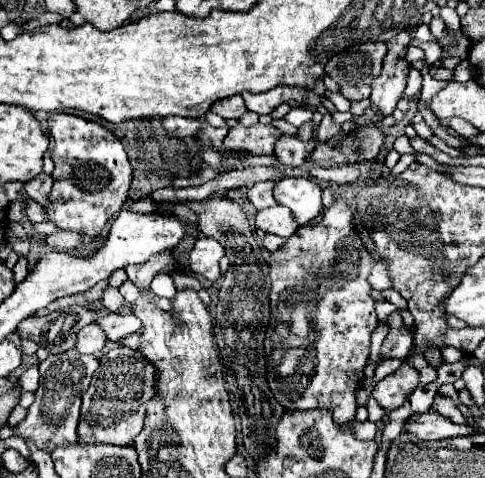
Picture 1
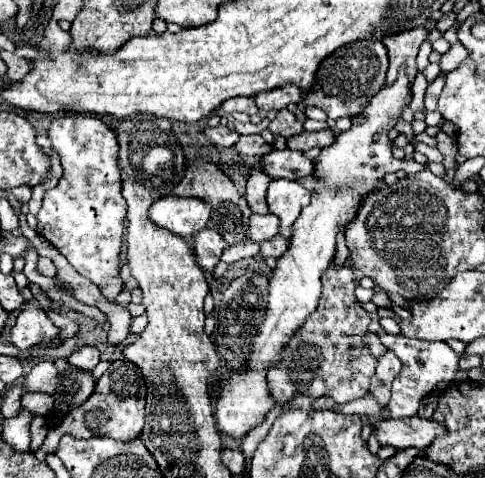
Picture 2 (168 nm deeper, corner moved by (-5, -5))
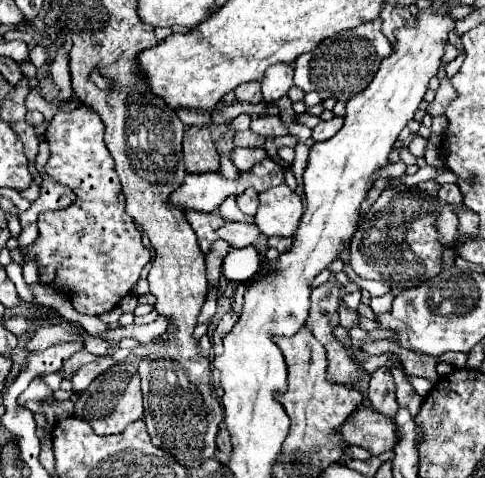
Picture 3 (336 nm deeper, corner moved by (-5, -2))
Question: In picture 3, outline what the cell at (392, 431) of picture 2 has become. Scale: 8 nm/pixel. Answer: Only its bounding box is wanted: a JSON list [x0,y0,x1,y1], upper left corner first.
[342,409,398,455]

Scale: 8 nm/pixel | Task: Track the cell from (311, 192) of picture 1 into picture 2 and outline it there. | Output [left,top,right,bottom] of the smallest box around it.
[266,180,310,236]

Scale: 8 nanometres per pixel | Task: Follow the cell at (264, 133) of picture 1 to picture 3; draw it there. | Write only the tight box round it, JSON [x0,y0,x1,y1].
[234,129,266,147]

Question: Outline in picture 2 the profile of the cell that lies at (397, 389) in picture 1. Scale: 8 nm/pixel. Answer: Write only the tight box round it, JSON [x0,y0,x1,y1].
[378,330,458,419]

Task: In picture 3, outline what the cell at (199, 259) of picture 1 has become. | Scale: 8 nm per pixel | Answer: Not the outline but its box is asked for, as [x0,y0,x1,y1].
[186,211,224,255]

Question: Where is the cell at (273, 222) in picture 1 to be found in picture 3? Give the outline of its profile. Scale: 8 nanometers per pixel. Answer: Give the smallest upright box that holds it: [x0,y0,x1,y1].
[216,223,260,247]

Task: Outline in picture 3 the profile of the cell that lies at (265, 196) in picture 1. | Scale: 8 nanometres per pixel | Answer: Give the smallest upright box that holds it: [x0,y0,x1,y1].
[238,187,258,217]

